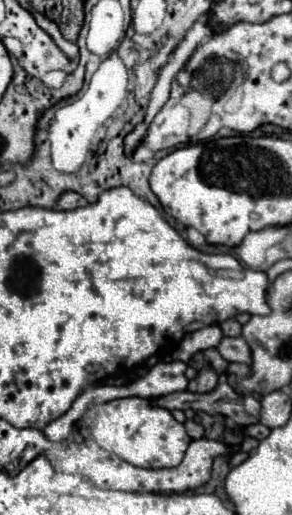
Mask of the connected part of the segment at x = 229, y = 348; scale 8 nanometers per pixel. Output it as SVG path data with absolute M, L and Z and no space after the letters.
M224 337L216 349L226 361L236 361L246 365L250 363L250 347L242 337Z

